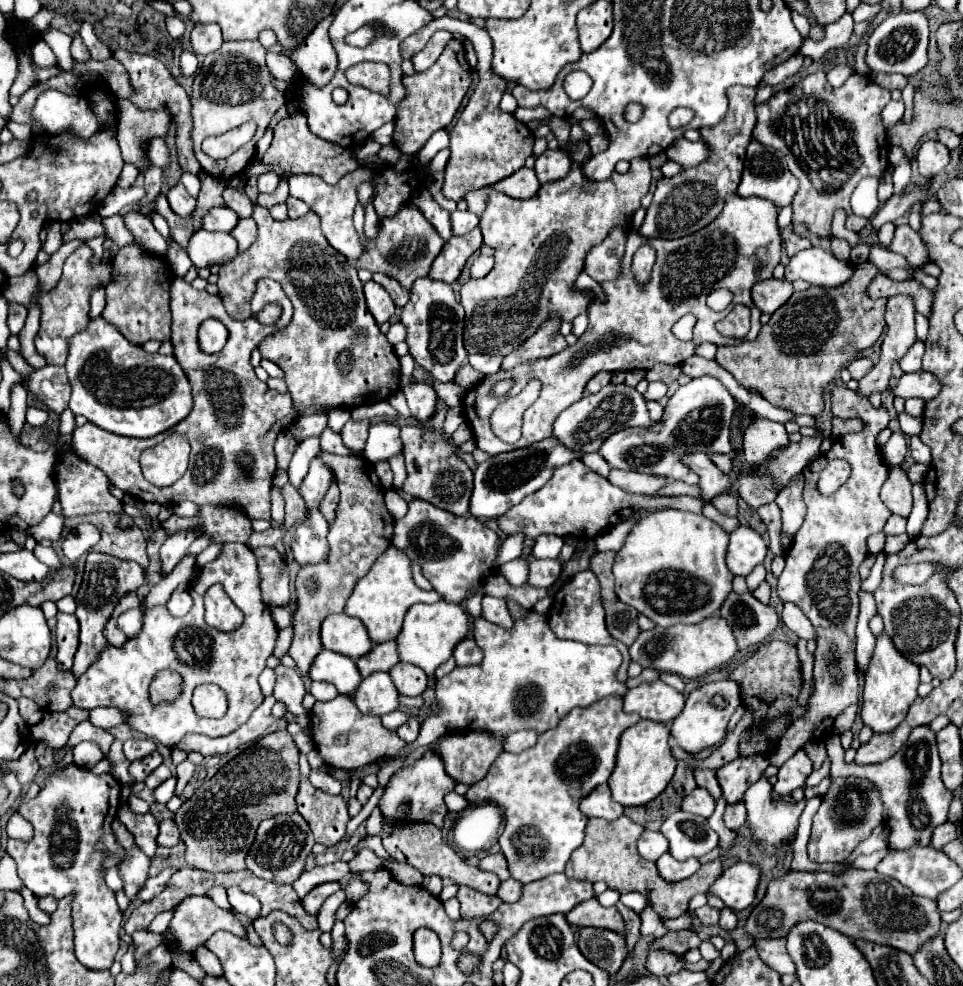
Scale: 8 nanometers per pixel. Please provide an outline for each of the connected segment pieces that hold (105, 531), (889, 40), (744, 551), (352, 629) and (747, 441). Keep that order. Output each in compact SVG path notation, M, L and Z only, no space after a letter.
M78 516L66 520L66 526L74 528L78 522L90 522L100 530L102 538L94 546L94 552L104 552L122 560L134 560L136 564L142 564L142 568L148 566L146 538L140 528L120 528L118 516Z
M912 12L912 14L894 14L882 20L872 36L868 36L868 52L866 52L866 64L872 72L900 72L904 76L916 76L920 68L924 68L926 60L926 46L930 36L930 24L928 16L924 12Z
M740 526L730 532L728 544L728 568L734 576L748 576L766 558L766 544L762 536L748 526Z
M332 614L322 622L322 644L326 650L344 654L352 660L358 660L372 650L366 626L358 618L346 614Z
M754 414L748 418L744 430L744 460L748 464L764 464L772 450L788 446L788 442L790 440L784 424Z

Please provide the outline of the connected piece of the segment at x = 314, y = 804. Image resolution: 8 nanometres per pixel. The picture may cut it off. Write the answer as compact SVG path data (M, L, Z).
M302 778L296 802L298 812L308 822L316 842L324 846L334 846L344 838L350 816L342 796L322 792L314 788L306 778Z

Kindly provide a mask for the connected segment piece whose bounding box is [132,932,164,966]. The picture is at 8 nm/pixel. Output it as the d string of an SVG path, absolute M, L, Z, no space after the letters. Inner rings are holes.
M136 932L132 936L132 940L136 942L136 950L134 950L134 962L136 966L140 966L140 960L156 946L164 944L164 938L160 934L148 934L148 932Z

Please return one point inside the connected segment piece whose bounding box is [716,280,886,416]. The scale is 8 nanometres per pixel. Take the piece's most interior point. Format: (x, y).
(808, 340)

